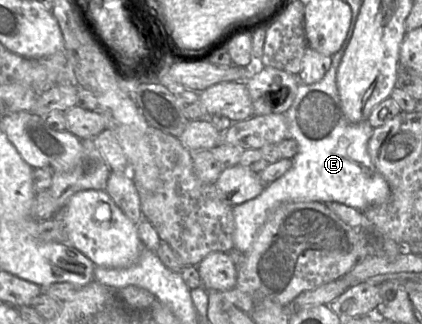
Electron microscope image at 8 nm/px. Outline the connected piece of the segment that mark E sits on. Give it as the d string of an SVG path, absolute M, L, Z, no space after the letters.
M356 21L350 22L345 41L338 52L332 56L332 62L325 76L317 83L306 85L299 82L297 95L290 108L285 112L289 129L289 137L299 146L298 153L292 158L291 168L280 178L265 186L255 198L240 205L233 206L235 230L233 235L234 247L245 253L250 248L259 229L267 220L270 212L278 205L287 202L337 202L359 211L380 206L388 202L391 188L382 174L374 166L368 152L368 141L373 128L368 120L351 123L343 114L341 101L336 84L336 74L344 52L352 38Z

